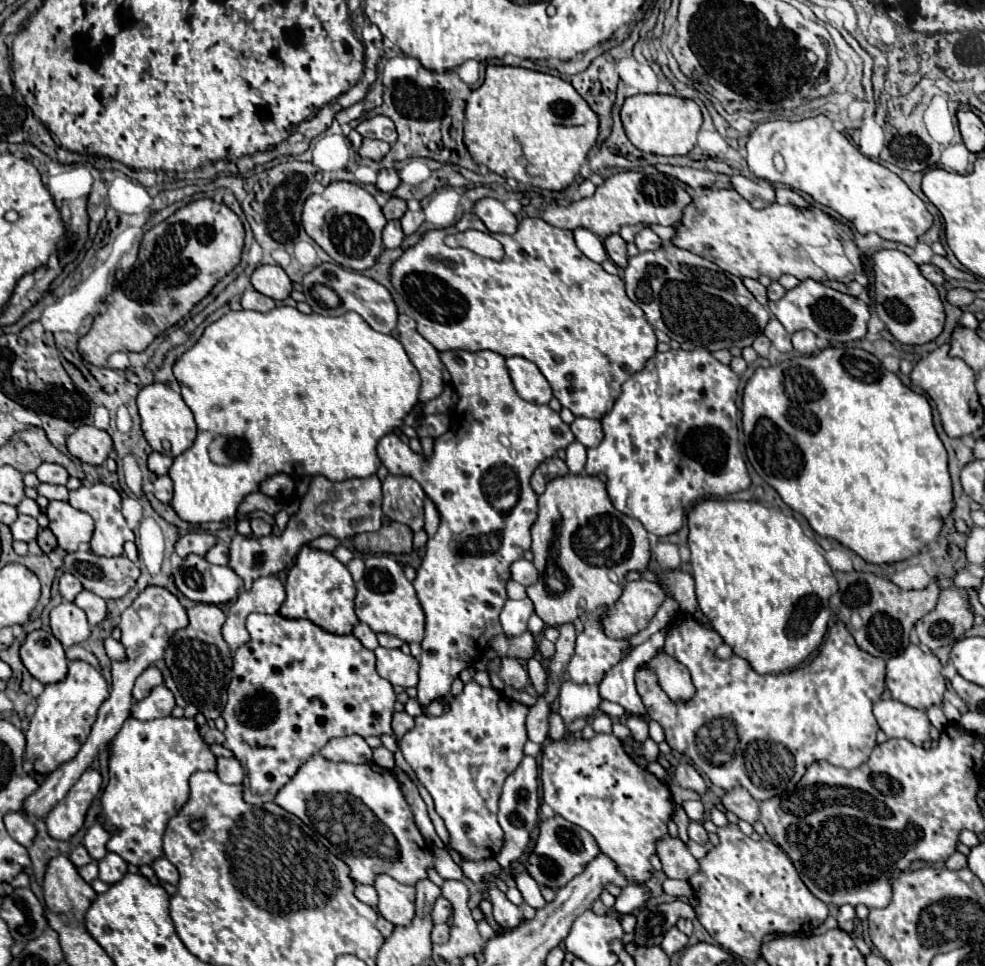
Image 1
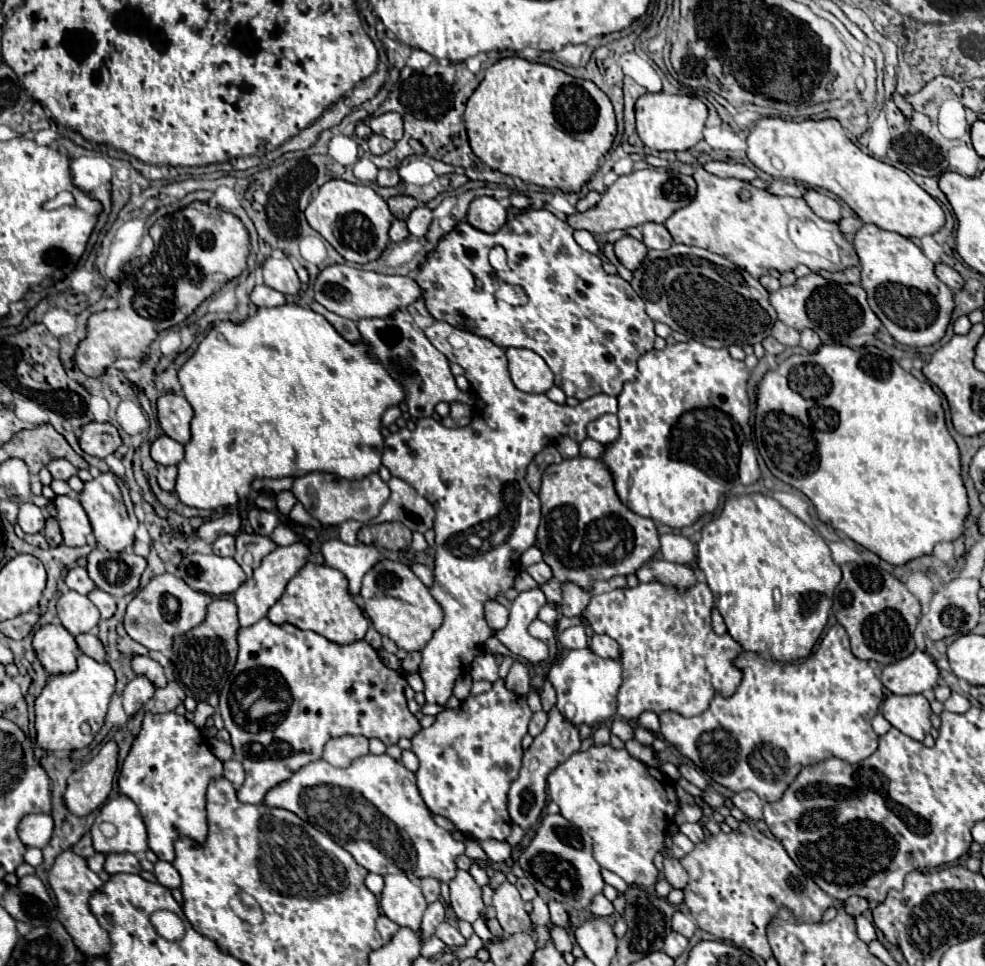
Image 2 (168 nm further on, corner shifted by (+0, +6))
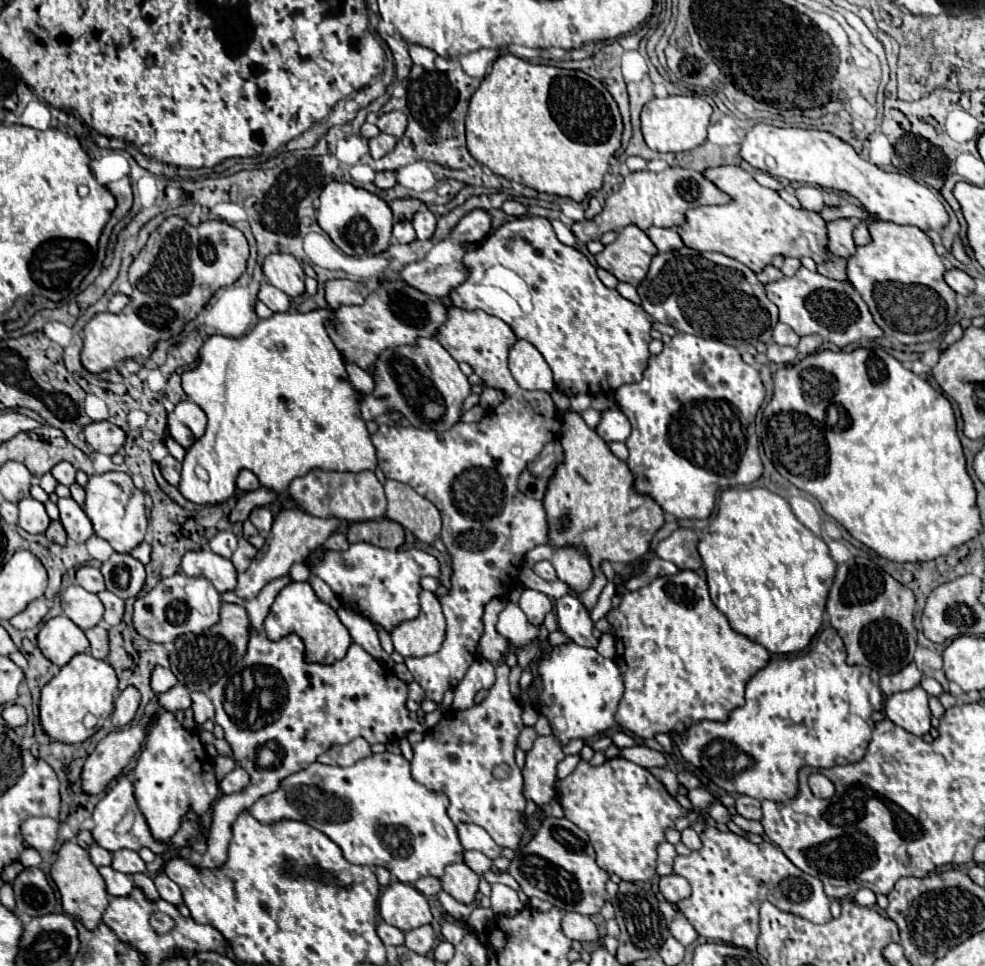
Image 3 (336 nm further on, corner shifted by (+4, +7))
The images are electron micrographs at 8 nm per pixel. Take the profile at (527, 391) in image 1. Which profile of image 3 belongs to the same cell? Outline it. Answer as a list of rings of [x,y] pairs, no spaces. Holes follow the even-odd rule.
[[[518,339],[510,351],[510,371],[522,389],[542,389],[548,393],[554,391],[552,369],[540,351],[524,339]]]

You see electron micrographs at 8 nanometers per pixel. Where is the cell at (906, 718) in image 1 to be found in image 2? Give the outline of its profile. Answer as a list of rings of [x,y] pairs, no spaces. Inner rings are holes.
[[[888,694],[882,704],[882,716],[896,730],[920,742],[932,730],[930,714],[932,714],[930,704],[922,694],[912,694],[912,696]]]

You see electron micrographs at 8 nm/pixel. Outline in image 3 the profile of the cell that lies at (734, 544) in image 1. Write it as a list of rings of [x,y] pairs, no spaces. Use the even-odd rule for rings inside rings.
[[[724,489],[718,501],[718,515],[706,529],[700,545],[700,557],[708,575],[710,597],[728,617],[734,631],[764,645],[770,653],[784,655],[802,651],[822,625],[826,597],[834,581],[836,563],[826,543],[804,527],[790,509],[790,503],[770,489]]]

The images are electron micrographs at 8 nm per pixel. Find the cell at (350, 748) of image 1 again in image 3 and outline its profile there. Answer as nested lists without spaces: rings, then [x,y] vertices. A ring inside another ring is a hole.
[[[354,739],[346,745],[332,745],[324,755],[320,755],[320,763],[324,765],[338,765],[338,767],[350,767],[352,763],[366,759],[368,755],[372,755],[370,745],[366,739]]]

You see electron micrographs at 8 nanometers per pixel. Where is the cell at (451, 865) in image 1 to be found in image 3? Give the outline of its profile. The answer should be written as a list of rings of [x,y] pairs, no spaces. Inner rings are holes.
[[[466,851],[464,853],[464,863],[468,863],[468,867],[472,871],[476,871],[478,875],[486,873],[492,867],[492,861],[484,853],[480,853],[480,851]]]

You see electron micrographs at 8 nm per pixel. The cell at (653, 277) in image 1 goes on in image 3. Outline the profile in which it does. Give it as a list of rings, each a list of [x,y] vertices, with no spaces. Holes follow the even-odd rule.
[[[688,247],[658,253],[652,259],[648,277],[638,287],[638,293],[642,309],[652,319],[672,325],[680,333],[718,339],[738,349],[746,349],[758,341],[770,341],[772,329],[778,323],[778,309],[766,297],[764,285],[756,279],[756,273],[722,253],[700,253]]]

